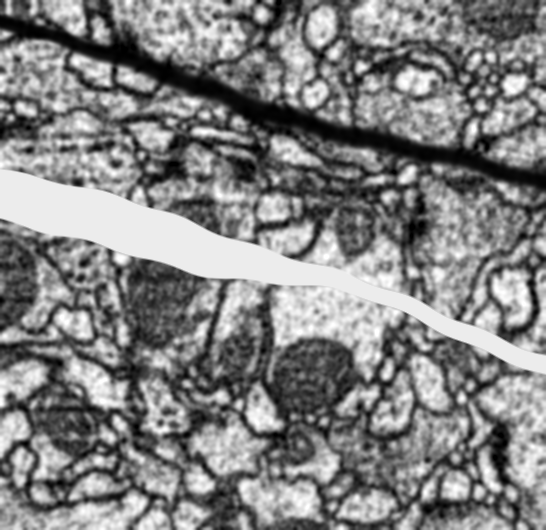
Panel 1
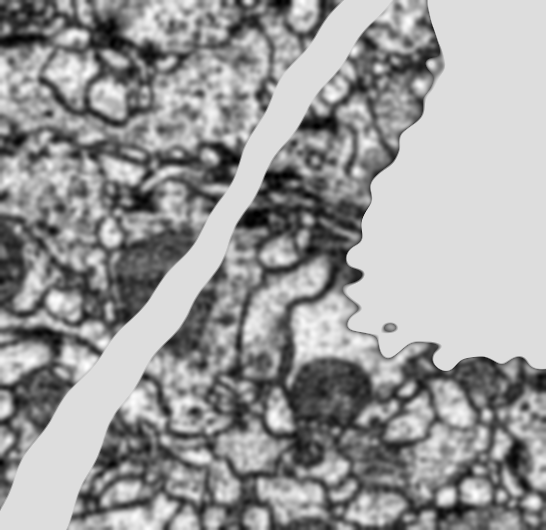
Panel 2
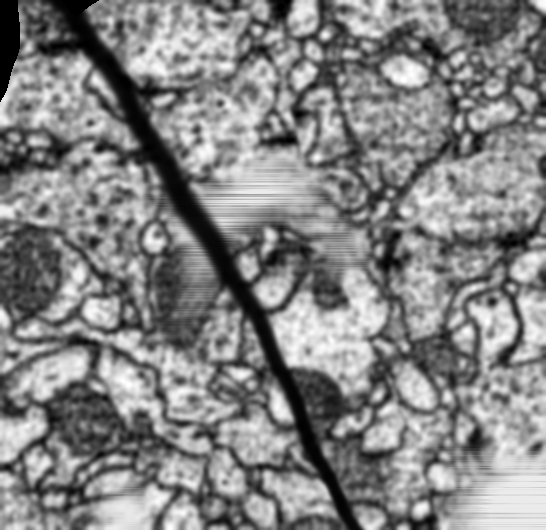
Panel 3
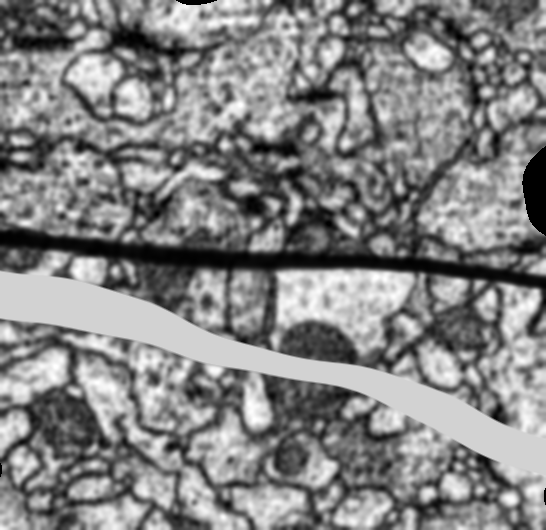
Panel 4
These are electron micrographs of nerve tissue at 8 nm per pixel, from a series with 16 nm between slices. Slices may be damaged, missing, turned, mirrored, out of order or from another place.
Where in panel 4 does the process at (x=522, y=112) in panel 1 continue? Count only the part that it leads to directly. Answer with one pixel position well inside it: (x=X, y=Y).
(x=511, y=106)

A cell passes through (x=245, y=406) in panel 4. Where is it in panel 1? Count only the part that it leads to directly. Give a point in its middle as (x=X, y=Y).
(x=262, y=414)

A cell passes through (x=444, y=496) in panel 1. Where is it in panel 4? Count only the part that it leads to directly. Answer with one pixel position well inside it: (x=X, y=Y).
(x=453, y=488)

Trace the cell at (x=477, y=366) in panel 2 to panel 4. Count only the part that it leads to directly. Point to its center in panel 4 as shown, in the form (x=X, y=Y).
(x=460, y=329)

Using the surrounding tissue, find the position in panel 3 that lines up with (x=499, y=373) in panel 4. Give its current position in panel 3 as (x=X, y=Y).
(x=475, y=399)

